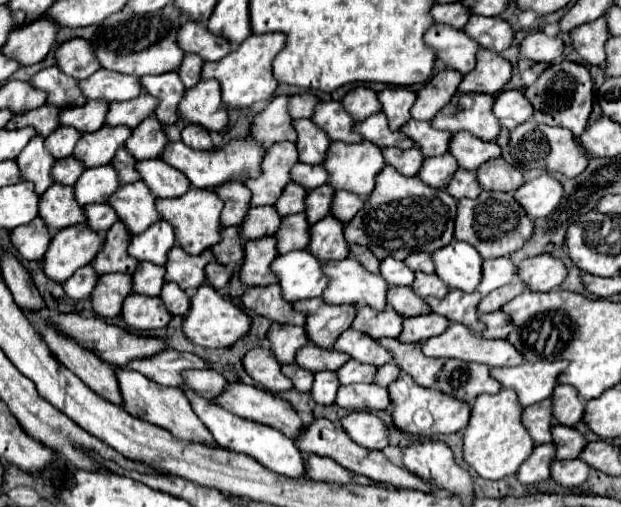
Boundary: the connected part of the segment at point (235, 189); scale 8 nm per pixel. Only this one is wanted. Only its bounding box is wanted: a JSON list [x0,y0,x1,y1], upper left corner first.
[214,183,250,225]

